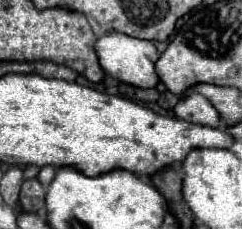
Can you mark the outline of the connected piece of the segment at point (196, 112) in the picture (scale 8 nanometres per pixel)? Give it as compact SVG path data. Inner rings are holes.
M190 92L186 96L180 98L180 102L174 108L176 116L194 124L202 124L202 126L210 126L210 128L218 128L222 126L220 114L216 112L216 108L210 104L210 100L206 96L200 96L198 92Z

